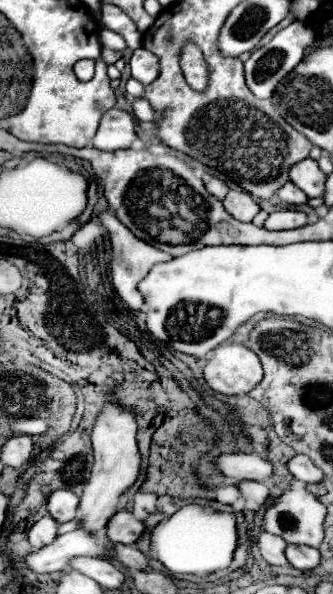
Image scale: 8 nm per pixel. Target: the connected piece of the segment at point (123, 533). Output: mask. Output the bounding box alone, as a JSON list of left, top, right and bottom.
[107,510,145,544]

